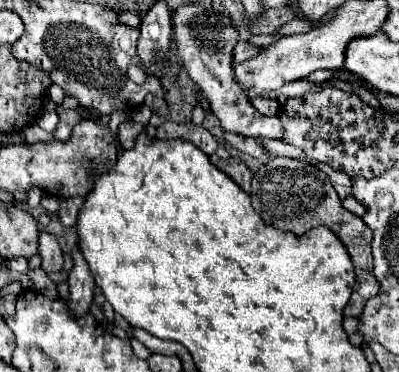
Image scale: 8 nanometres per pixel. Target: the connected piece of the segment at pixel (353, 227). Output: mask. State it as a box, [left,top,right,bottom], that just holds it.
[250,158,380,318]

